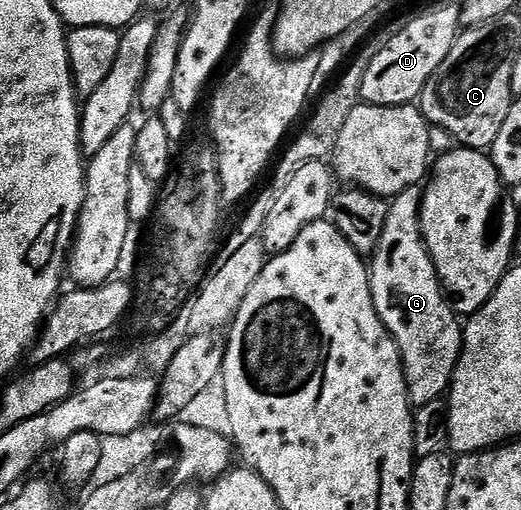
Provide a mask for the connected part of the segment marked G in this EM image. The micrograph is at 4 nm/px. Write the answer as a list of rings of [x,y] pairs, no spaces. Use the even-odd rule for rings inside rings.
[[[419,187],[405,189],[390,200],[385,217],[385,229],[381,229],[381,241],[369,259],[373,305],[385,329],[395,338],[395,343],[399,346],[403,358],[403,372],[407,378],[407,395],[416,408],[442,400],[448,394],[451,378],[463,348],[463,327],[451,309],[443,284],[439,282],[439,274],[435,272],[431,254],[423,244],[419,220],[422,204],[423,193]]]

